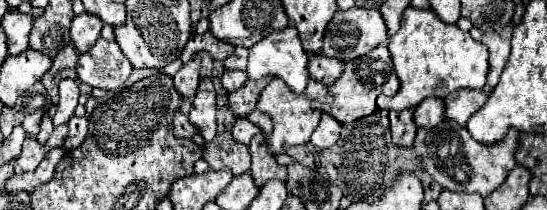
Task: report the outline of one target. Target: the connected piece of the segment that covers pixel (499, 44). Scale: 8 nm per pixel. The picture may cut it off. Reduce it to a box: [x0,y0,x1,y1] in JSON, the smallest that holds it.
[469,22,513,90]

